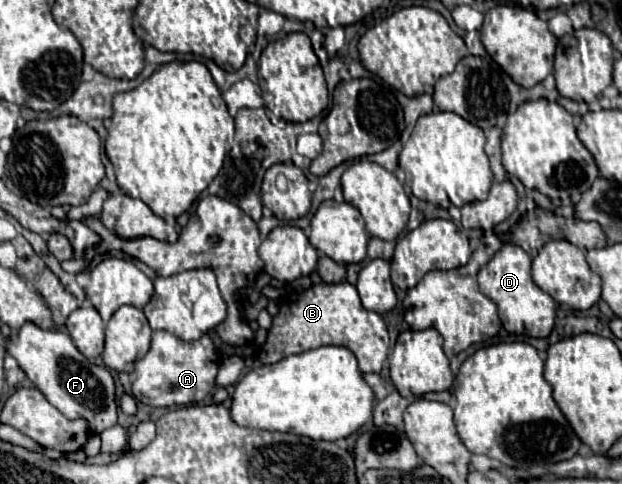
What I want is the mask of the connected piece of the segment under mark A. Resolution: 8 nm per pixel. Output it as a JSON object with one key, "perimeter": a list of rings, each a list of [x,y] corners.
{"perimeter":[[[155,331],[149,353],[135,363],[135,371],[133,371],[133,397],[135,399],[143,399],[147,405],[153,405],[153,407],[183,407],[183,405],[199,403],[215,387],[217,367],[219,367],[219,357],[217,357],[215,345],[213,345],[209,335],[203,335],[201,339],[187,343],[183,339],[177,339],[173,333]]]}

